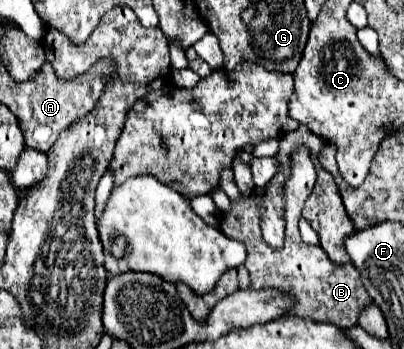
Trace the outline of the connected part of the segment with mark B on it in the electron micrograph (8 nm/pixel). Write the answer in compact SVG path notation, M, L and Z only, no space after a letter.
M241 194L237 200L231 200L231 210L223 214L221 232L233 240L241 240L247 246L245 268L251 274L251 288L255 290L277 288L281 292L293 294L299 300L299 304L291 310L293 316L309 318L315 322L331 322L343 330L353 328L357 324L357 316L361 314L361 310L371 302L357 274L357 268L353 264L337 266L327 258L321 246L305 244L297 228L299 216L301 216L301 204L299 210L293 208L287 214L285 246L281 250L273 250L261 236L259 228L261 214L257 210L257 204L253 204L251 196Z

